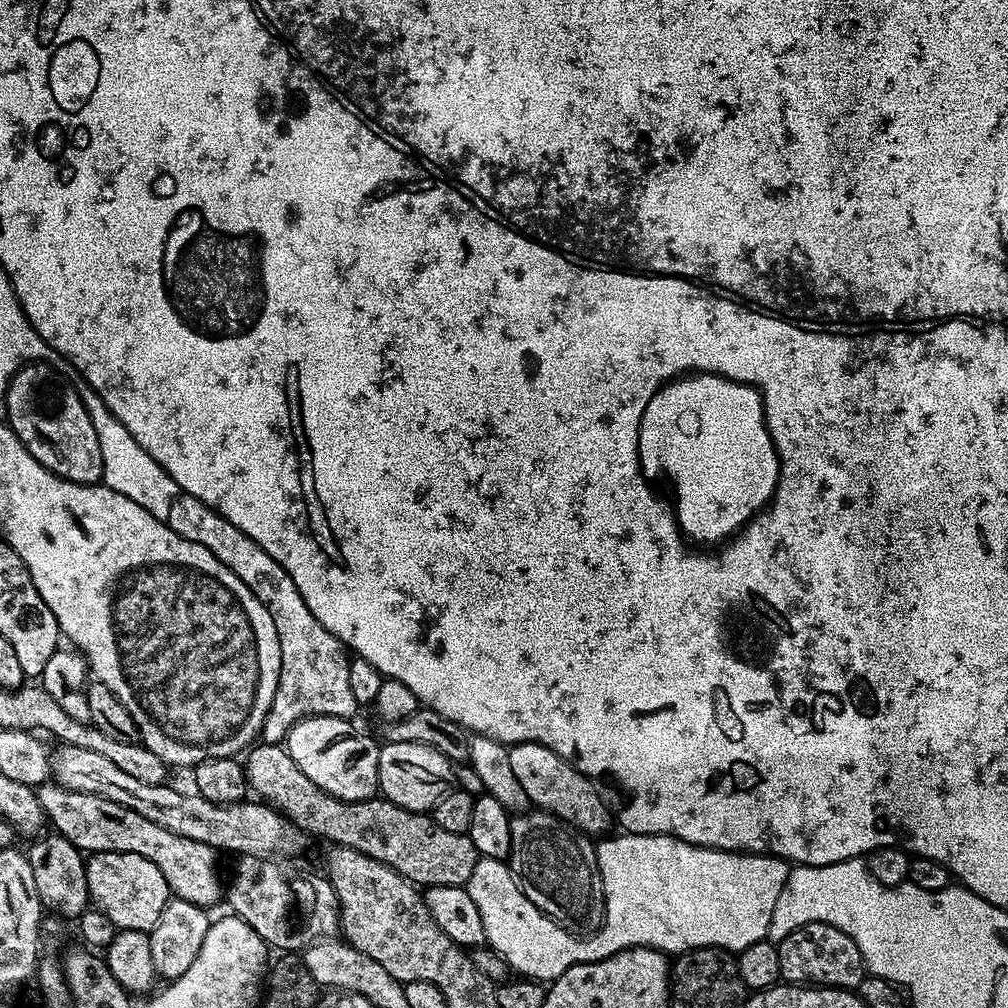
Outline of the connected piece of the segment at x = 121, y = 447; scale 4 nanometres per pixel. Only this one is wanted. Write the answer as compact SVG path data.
M76 374L71 377L70 383L76 387L77 394L82 398L86 414L90 414L94 422L94 434L98 434L98 442L102 446L103 483L110 490L130 498L130 502L138 502L138 506L145 508L154 518L161 522L167 521L170 506L178 495L174 478L170 478L166 470L162 470L162 466L158 466L158 462L154 462L154 458L150 458L150 454L146 454L146 450L142 450L142 446L134 442L134 434L130 434L130 430L126 430L126 426L122 426L122 422L118 422L114 414L110 414L106 402L102 402L102 398L92 389L90 382Z

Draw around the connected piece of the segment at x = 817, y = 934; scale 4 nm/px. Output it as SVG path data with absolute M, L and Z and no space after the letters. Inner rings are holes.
M814 922L795 928L785 940L779 941L780 975L792 986L827 986L845 990L859 989L866 969L864 959L854 942L842 930L829 924Z

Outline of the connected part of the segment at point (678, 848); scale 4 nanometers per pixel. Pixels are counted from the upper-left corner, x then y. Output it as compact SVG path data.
M619 834L603 837L596 844L596 865L604 887L604 915L596 936L576 937L575 931L547 916L516 884L511 868L503 860L480 856L466 885L478 914L482 914L484 939L513 973L541 982L556 980L570 966L589 964L610 958L627 948L655 948L665 954L679 954L690 948L723 948L738 954L746 946L765 939L770 914L782 894L782 886L790 871L789 861L771 854L737 854L714 848L701 848L677 840L675 836L634 836Z

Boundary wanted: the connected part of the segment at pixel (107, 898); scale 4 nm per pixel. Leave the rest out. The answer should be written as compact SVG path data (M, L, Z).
M94 852L86 860L86 882L91 903L100 909L118 930L151 933L162 918L170 893L162 870L146 858L129 852Z

